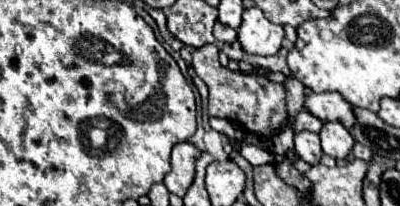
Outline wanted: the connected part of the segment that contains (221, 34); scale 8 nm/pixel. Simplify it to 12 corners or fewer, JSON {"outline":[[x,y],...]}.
{"outline":[[219,23],[213,27],[213,35],[221,43],[233,43],[237,31]]}

